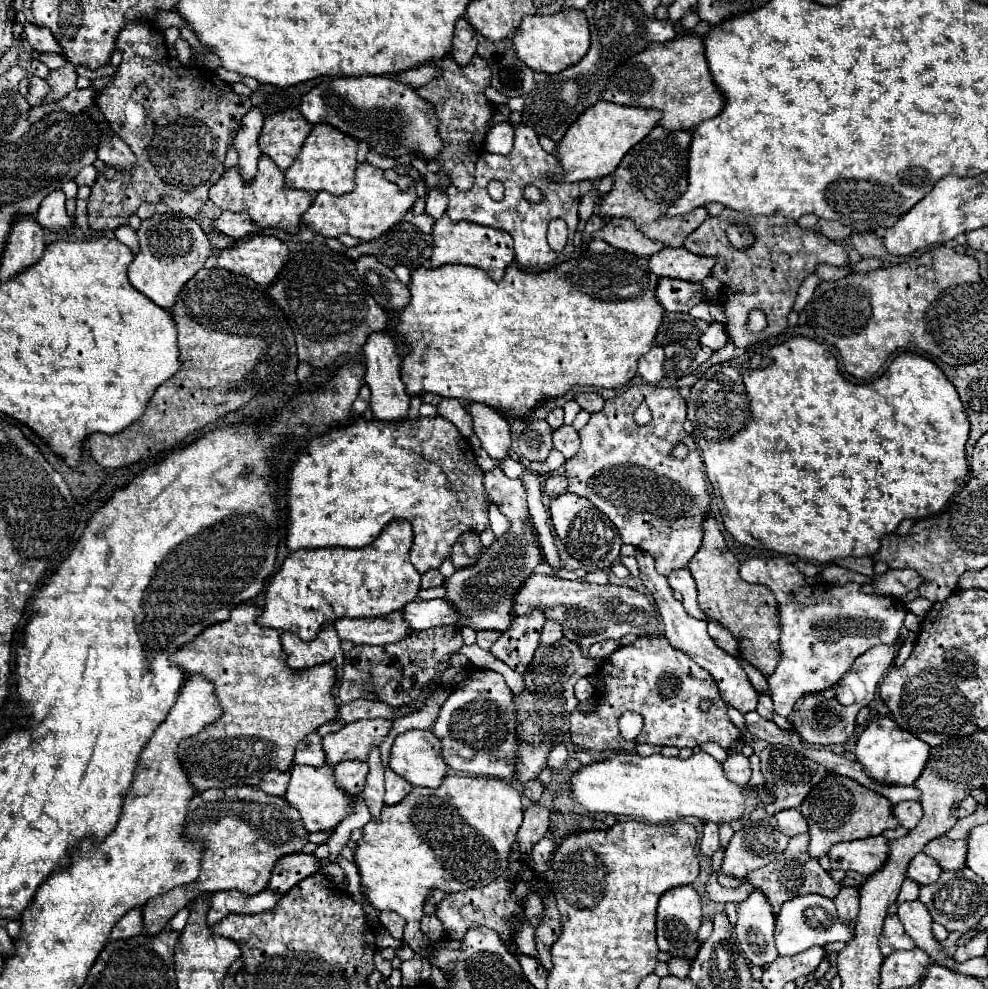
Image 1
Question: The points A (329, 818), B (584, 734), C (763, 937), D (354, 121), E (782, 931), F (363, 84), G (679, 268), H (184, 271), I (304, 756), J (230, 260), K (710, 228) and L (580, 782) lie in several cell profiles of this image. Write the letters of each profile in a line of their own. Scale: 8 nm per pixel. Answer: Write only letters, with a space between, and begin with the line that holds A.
A
B
C
D F
E
G
H
I
J
K
L

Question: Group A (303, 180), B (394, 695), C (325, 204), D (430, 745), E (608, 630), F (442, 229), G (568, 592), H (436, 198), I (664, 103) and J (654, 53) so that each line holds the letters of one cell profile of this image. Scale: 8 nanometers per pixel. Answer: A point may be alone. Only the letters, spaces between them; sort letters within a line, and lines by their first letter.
A
B
C
D
E G
F
H
I J

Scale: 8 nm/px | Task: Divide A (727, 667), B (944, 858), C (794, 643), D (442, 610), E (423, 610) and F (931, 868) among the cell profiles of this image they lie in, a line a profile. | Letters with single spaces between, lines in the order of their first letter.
A
B
C
D E
F

